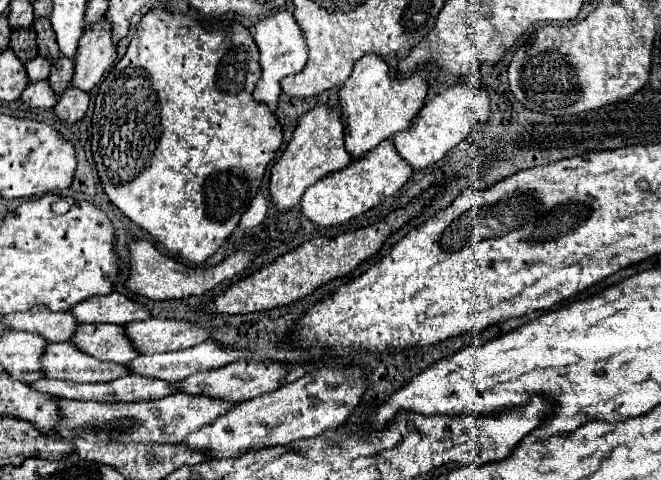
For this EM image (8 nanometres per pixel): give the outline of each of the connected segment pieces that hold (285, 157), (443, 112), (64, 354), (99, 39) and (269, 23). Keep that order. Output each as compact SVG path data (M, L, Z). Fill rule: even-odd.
M318 106L298 120L294 136L288 148L282 152L280 160L272 166L272 176L268 184L270 200L278 212L292 210L308 186L320 178L346 168L352 162L350 154L344 148L344 126L340 118L340 106Z
M464 84L448 86L438 96L428 100L412 124L394 136L394 148L412 168L428 168L430 164L442 160L450 148L464 140L476 122L486 122L490 114L488 94L484 88L470 88Z
M70 342L48 344L42 356L42 372L46 378L72 382L110 382L130 374L120 364L100 362L92 356L84 356L84 352L78 352Z
M106 18L94 28L86 30L80 38L76 56L74 56L74 76L70 86L90 92L102 78L102 74L114 64L116 46L112 44L110 22Z
M288 10L276 12L268 18L262 18L260 22L256 22L254 26L254 42L258 44L258 52L260 52L260 68L262 68L262 76L256 82L256 90L254 90L254 100L262 102L270 108L276 108L276 102L280 98L280 80L292 74L302 72L302 68L306 66L308 60L308 52L306 52L306 42L302 36L302 30L298 30L298 24L294 20L294 16Z

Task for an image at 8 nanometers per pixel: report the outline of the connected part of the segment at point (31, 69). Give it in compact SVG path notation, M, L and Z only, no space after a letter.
M36 56L36 60L28 62L26 64L26 76L28 76L28 82L40 82L40 80L46 80L50 74L50 62L42 56Z

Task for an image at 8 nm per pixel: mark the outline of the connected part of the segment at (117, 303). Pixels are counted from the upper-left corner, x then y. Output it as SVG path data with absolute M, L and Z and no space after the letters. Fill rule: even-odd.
M118 292L82 300L70 312L78 322L92 322L92 324L102 322L102 324L118 324L118 326L134 320L150 318L150 312L144 306L128 300L124 294Z

